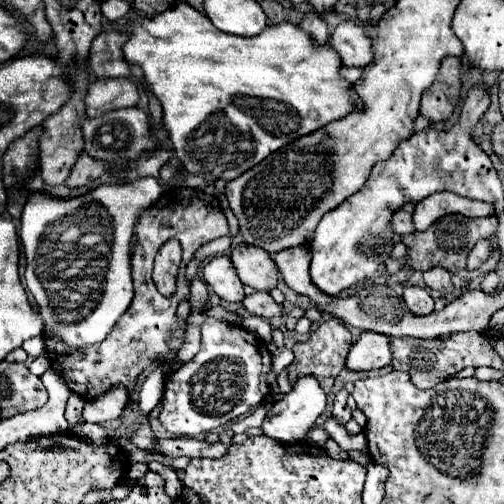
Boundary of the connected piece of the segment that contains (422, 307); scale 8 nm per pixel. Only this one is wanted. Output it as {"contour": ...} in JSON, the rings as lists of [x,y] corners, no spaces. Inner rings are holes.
{"contour":[[[405,286],[403,300],[405,300],[409,312],[415,314],[415,316],[427,316],[427,314],[433,312],[433,298],[431,298],[429,292],[423,290],[423,288]]]}

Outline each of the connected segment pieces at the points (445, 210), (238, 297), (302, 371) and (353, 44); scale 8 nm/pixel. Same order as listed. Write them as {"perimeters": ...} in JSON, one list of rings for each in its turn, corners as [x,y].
{"perimeters":[[[[435,192],[433,196],[417,202],[415,208],[415,232],[425,232],[437,218],[447,214],[463,216],[489,216],[495,214],[495,206],[471,198],[463,198],[451,192]]],[[[215,256],[203,266],[203,280],[225,302],[241,302],[245,298],[243,282],[239,280],[229,256]]],[[[337,318],[323,320],[321,324],[317,324],[315,332],[311,334],[311,338],[307,342],[293,346],[295,360],[287,368],[289,382],[295,384],[295,380],[299,380],[301,376],[315,376],[319,380],[323,392],[331,394],[331,386],[333,386],[337,374],[343,370],[349,348],[351,348],[351,332],[347,330],[347,326],[341,324]]],[[[351,20],[339,24],[329,42],[339,52],[343,66],[367,66],[373,60],[371,36],[361,24]]]]}

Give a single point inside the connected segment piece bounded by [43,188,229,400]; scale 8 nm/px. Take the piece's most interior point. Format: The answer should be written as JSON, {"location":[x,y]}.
{"location":[140,337]}

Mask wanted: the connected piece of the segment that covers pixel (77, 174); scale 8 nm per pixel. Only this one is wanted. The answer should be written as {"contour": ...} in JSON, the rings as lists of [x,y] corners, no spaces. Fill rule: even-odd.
{"contour":[[[81,154],[77,164],[73,166],[69,178],[67,178],[67,186],[69,188],[83,188],[83,186],[93,186],[93,182],[107,170],[107,164],[89,158],[87,154]]]}

